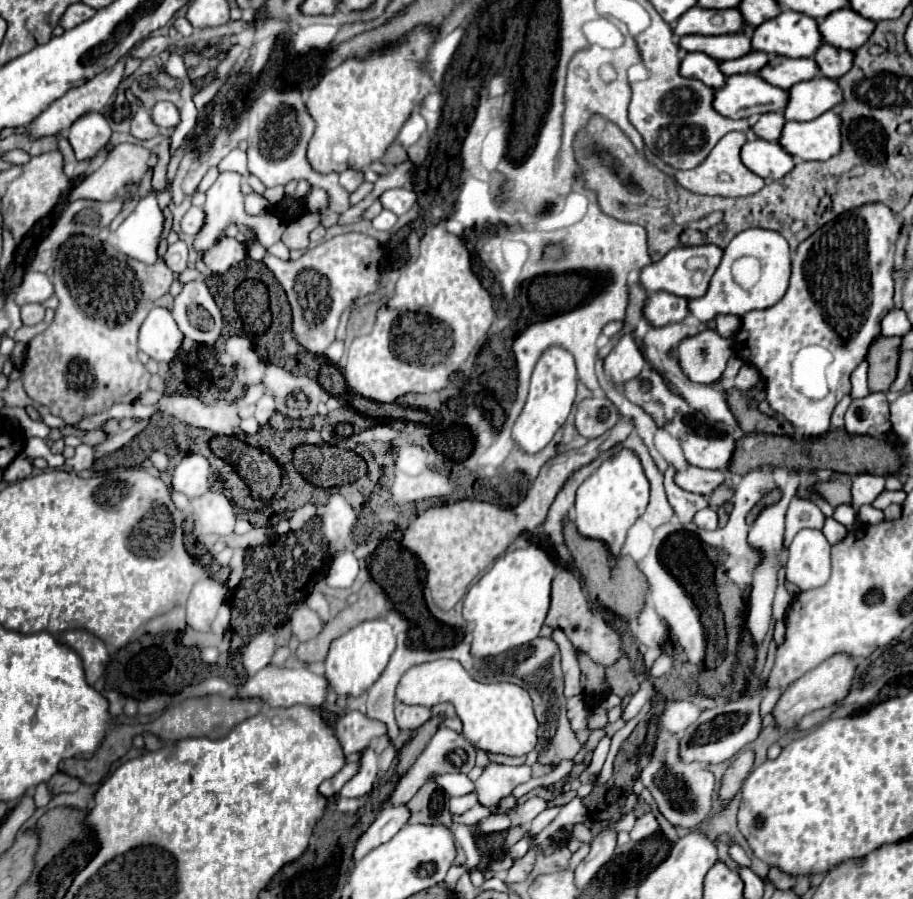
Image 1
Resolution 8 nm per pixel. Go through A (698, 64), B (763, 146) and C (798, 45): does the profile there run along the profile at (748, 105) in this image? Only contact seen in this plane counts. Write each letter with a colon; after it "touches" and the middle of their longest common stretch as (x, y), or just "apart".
A: touches (722, 86)
B: apart
C: apart

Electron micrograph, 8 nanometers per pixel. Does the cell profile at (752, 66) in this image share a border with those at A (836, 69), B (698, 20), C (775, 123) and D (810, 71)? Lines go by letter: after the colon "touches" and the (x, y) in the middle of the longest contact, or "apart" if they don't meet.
A: apart
B: apart
C: apart
D: touches (765, 64)

